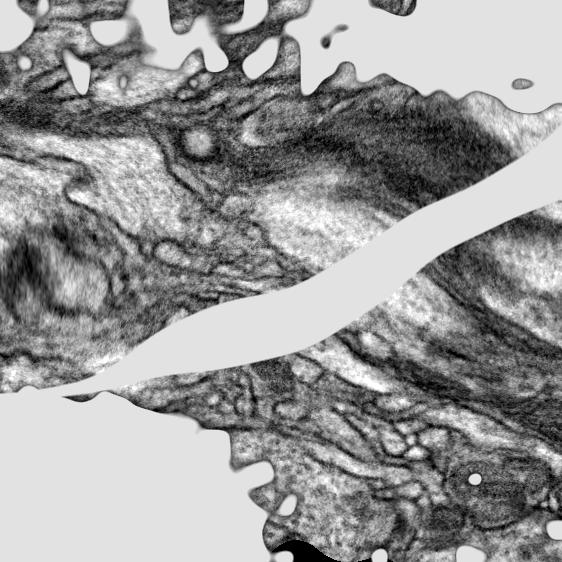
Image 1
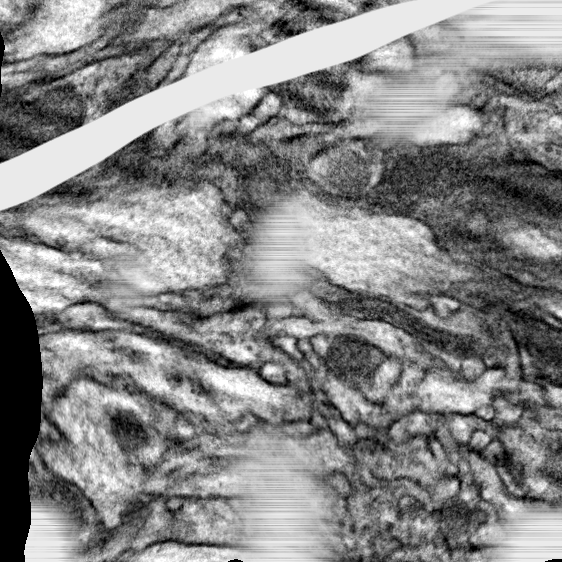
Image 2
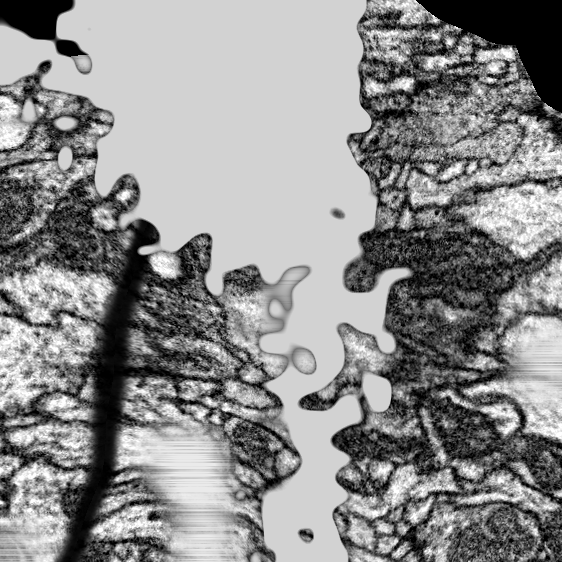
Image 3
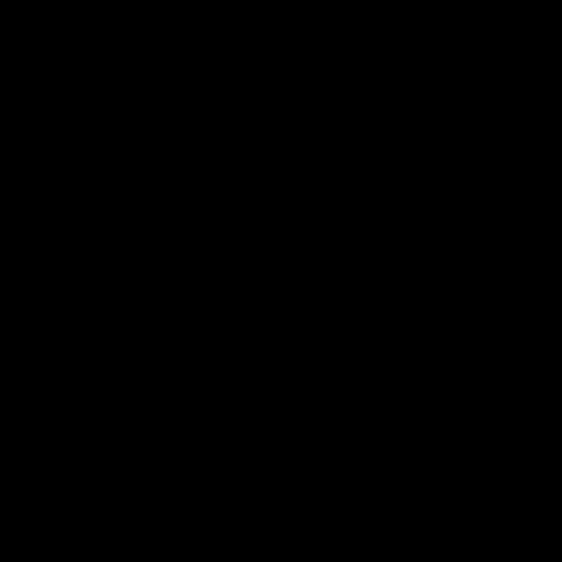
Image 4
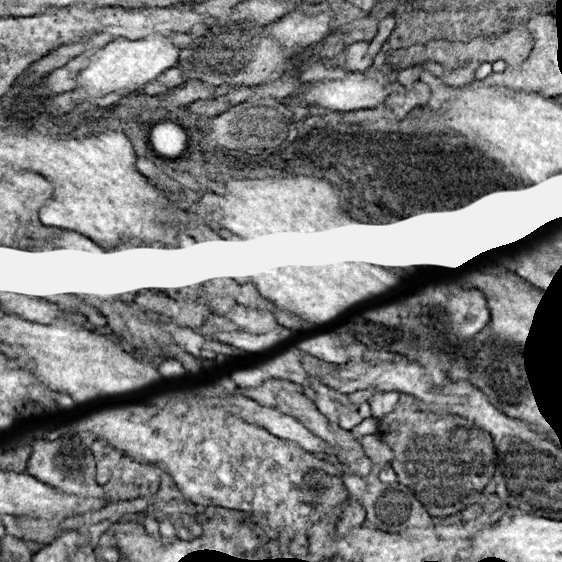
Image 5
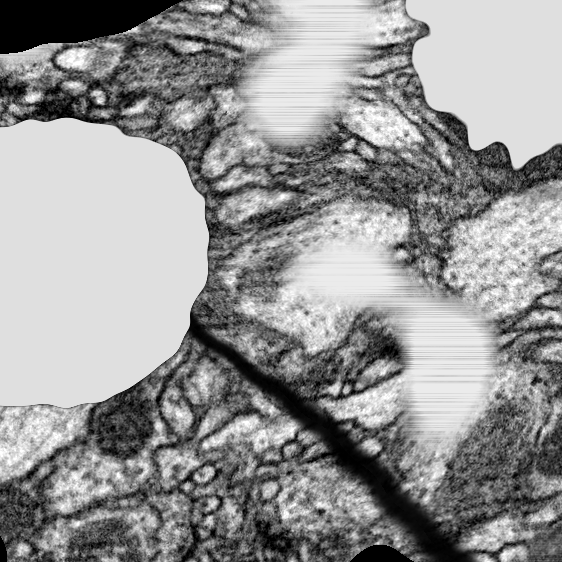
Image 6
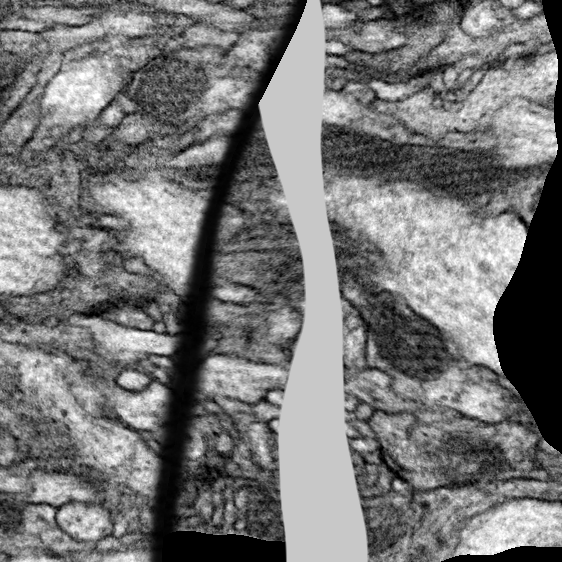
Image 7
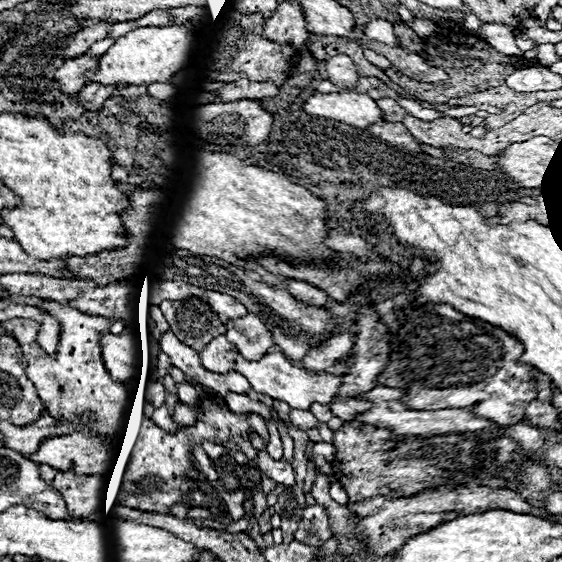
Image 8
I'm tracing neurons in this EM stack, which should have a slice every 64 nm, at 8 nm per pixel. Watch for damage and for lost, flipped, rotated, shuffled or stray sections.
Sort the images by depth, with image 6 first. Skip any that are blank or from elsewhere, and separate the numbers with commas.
6, 7, 8, 2, 3, 5, 1

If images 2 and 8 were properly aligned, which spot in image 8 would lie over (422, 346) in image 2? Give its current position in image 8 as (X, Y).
(263, 330)

